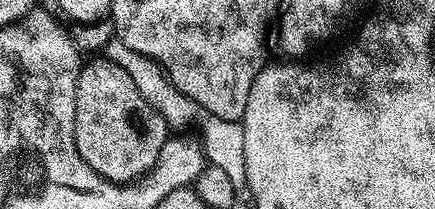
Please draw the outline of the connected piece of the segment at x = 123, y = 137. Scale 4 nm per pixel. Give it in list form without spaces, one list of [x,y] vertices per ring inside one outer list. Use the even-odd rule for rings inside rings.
[[[96,55],[85,60],[80,66],[76,106],[74,107],[74,139],[78,155],[90,163],[90,167],[107,181],[117,183],[136,183],[152,172],[158,163],[158,155],[170,136],[170,126],[164,117],[142,95],[134,85],[134,79],[126,75],[118,63],[104,55]]]

